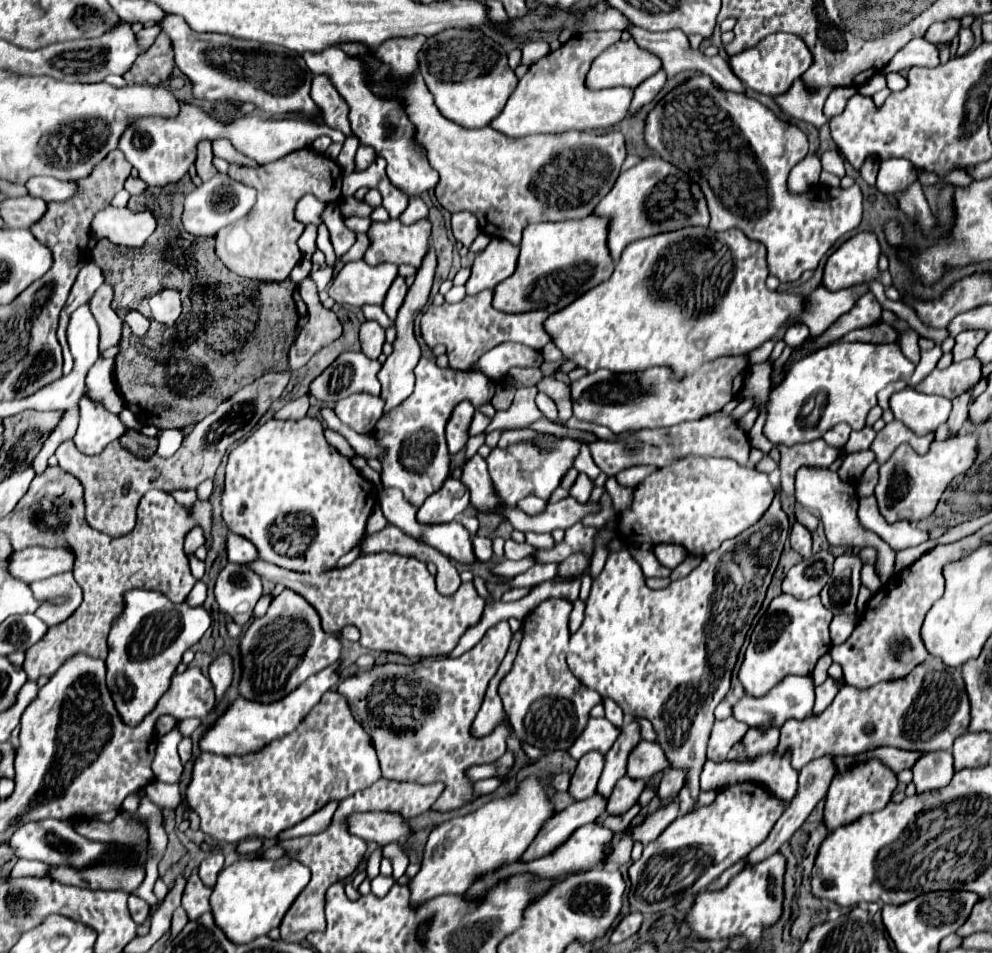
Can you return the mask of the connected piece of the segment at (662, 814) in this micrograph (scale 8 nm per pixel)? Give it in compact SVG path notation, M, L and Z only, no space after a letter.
M673 800L665 808L659 808L651 816L647 816L647 820L641 826L631 830L633 840L639 840L639 842L643 842L643 846L647 846L677 818L677 808L679 808L679 800Z

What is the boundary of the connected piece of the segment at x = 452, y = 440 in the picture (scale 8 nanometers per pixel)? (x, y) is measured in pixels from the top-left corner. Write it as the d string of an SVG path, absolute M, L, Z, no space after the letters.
M461 402L459 406L455 406L449 422L447 422L447 446L449 446L449 454L457 454L459 450L465 448L467 444L467 430L471 424L471 418L475 414L475 408L471 402Z

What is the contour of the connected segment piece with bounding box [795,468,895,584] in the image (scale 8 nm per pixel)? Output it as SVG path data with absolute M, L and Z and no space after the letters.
M801 468L797 472L797 482L795 482L795 498L801 506L807 510L815 512L819 518L823 518L825 526L825 536L831 546L875 546L879 550L877 558L877 570L879 578L885 584L891 574L893 574L893 564L895 564L895 552L889 544L885 544L879 536L873 532L865 530L857 518L857 494L853 482L843 482L839 480L837 472L829 472L827 468Z

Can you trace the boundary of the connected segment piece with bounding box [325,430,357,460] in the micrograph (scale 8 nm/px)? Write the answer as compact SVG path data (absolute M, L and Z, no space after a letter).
M325 430L325 438L327 438L327 442L335 448L335 450L339 450L339 454L343 454L345 458L353 458L353 456L357 456L355 454L355 450L349 446L349 442L341 436L341 434L337 434L337 432L331 432L331 430Z

